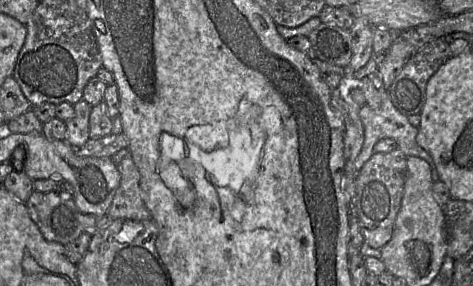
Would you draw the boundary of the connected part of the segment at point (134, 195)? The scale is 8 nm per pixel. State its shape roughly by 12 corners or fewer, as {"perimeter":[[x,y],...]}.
{"perimeter":[[130,154],[118,164],[120,184],[108,216],[151,220]]}

